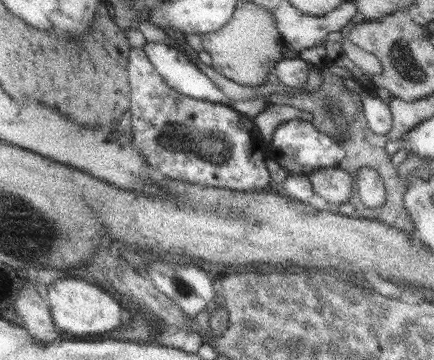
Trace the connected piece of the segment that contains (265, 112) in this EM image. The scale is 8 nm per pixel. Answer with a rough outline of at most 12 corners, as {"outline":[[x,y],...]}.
{"outline":[[267,104],[252,117],[263,140],[287,120],[311,122],[311,113]]}

